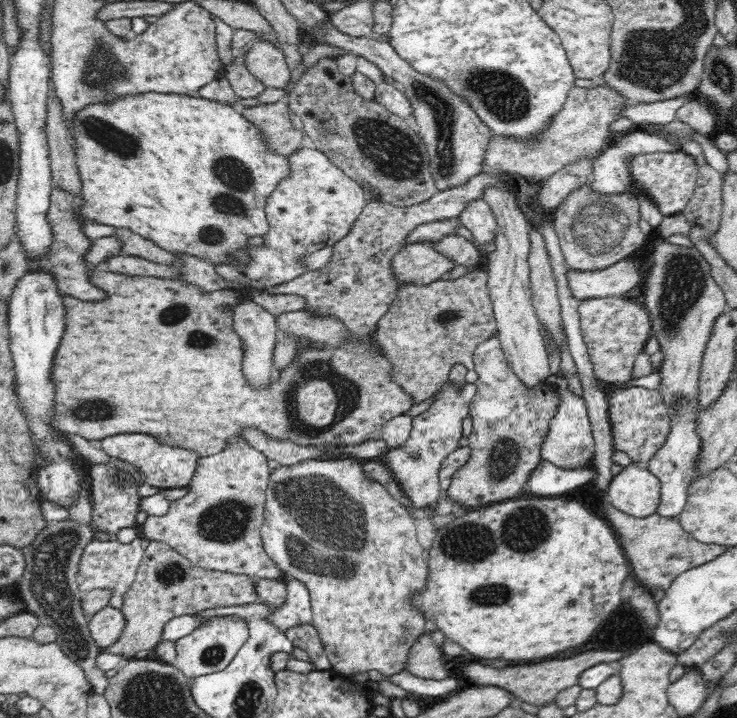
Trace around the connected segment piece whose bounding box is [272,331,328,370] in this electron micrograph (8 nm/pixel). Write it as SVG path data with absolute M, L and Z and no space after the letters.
M284 331L284 336L274 346L272 357L274 368L276 370L286 370L296 360L296 356L300 356L300 352L309 347L314 347L316 351L324 351L328 348L324 342L314 342L304 336L295 336L289 334L288 331Z

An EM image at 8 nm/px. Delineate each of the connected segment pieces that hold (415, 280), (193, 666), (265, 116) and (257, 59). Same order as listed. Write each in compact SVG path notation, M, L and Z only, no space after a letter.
M432 242L412 244L398 251L392 259L397 288L426 286L441 280L441 276L454 268L452 262L432 249Z
M241 616L206 617L192 632L175 641L176 658L170 664L189 680L220 672L232 662L248 637L249 626Z
M283 99L274 103L260 102L257 105L241 107L239 111L259 130L270 152L288 157L301 147L300 131L292 126L287 115L287 102Z
M257 39L248 44L246 67L256 75L264 85L278 90L288 90L292 80L292 70L286 61L286 55L269 42Z

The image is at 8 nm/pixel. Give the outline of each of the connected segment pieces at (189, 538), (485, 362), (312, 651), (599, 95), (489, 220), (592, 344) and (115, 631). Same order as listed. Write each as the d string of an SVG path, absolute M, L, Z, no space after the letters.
M234 435L225 442L219 453L197 460L185 495L170 499L166 514L148 515L140 535L151 541L166 543L194 566L206 570L246 574L262 580L283 580L282 567L266 553L261 537L261 526L265 521L265 490L271 471L264 452L250 445L243 435Z
M491 335L478 344L472 358L478 373L476 392L469 406L473 429L468 445L472 447L472 458L456 472L446 493L466 507L482 508L526 489L530 473L542 460L540 452L557 409L557 395L549 384L525 388L507 363L497 336Z
M310 622L290 627L286 630L288 640L294 649L303 650L314 660L315 670L329 670L331 664L326 661L324 645L318 629Z
M601 83L590 89L574 86L568 91L560 110L552 114L551 119L548 119L535 137L524 139L500 134L490 135L483 156L484 170L500 172L510 178L520 176L529 182L541 183L568 164L576 164L586 158L598 158L613 137L609 122L621 117L619 110L624 103L630 102Z
M484 199L472 202L458 219L480 243L495 241L498 231L496 216Z
M624 296L582 300L578 311L582 335L596 376L606 384L618 385L629 380L636 357L644 351L645 342L651 337L648 311L644 306L630 304Z
M109 605L93 614L88 621L91 637L101 648L112 644L124 628L125 618L121 609Z

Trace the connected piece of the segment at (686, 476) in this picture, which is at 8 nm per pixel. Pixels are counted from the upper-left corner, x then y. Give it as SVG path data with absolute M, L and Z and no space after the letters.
M697 400L682 402L682 406L678 406L674 412L674 419L671 420L671 429L666 440L656 454L644 464L654 476L659 478L661 483L660 506L657 510L660 515L676 516L682 512L687 502L687 489L700 450L700 439L695 433L695 420L698 414Z

